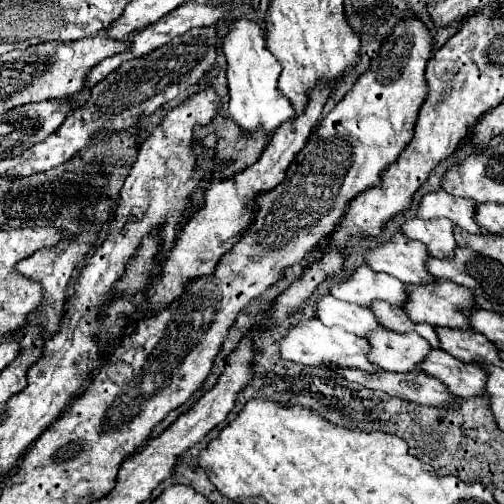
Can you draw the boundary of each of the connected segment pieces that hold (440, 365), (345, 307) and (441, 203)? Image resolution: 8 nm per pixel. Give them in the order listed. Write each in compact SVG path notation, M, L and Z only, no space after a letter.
M431 350L417 368L445 384L453 396L471 398L485 394L485 370L479 364L467 364L443 354L443 350Z
M331 294L317 298L315 316L327 326L341 326L347 332L359 336L367 336L367 330L375 330L375 326L381 326L369 308L337 300Z
M433 190L425 194L417 208L419 218L449 218L453 224L461 226L469 234L481 234L479 226L475 224L475 202L469 198L457 198L447 194L445 190Z

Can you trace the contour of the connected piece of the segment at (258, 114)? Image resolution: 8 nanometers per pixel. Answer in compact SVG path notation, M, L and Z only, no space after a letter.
M239 16L231 20L227 26L229 32L223 38L223 54L227 58L227 82L229 82L227 112L239 124L239 128L247 132L263 128L265 134L273 134L283 122L295 118L291 102L277 88L281 64L265 48L263 30L255 20Z

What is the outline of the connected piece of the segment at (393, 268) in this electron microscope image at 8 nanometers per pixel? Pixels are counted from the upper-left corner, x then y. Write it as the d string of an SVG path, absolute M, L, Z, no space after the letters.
M397 232L391 240L365 250L363 258L375 272L391 274L407 286L433 282L433 276L427 274L425 268L425 262L429 258L427 248L401 232Z

